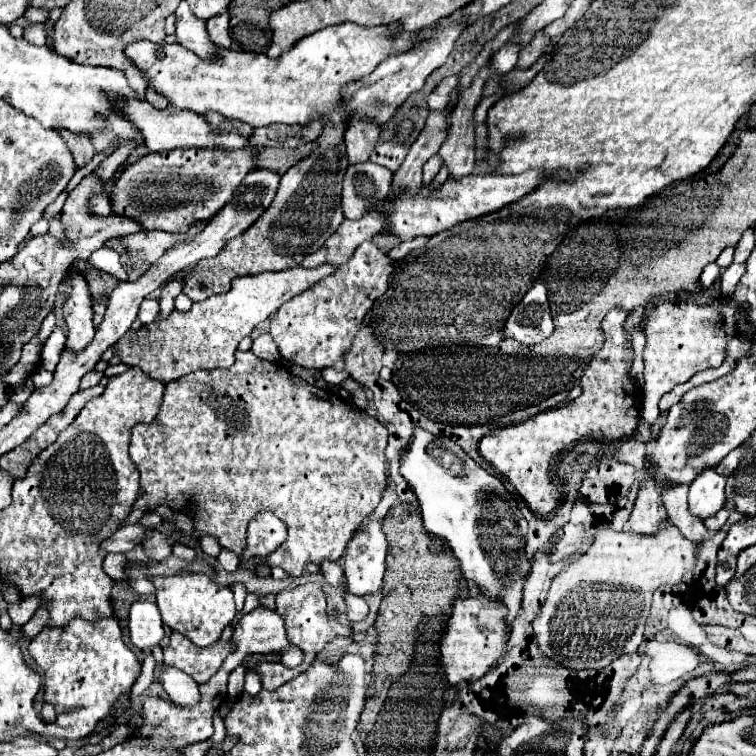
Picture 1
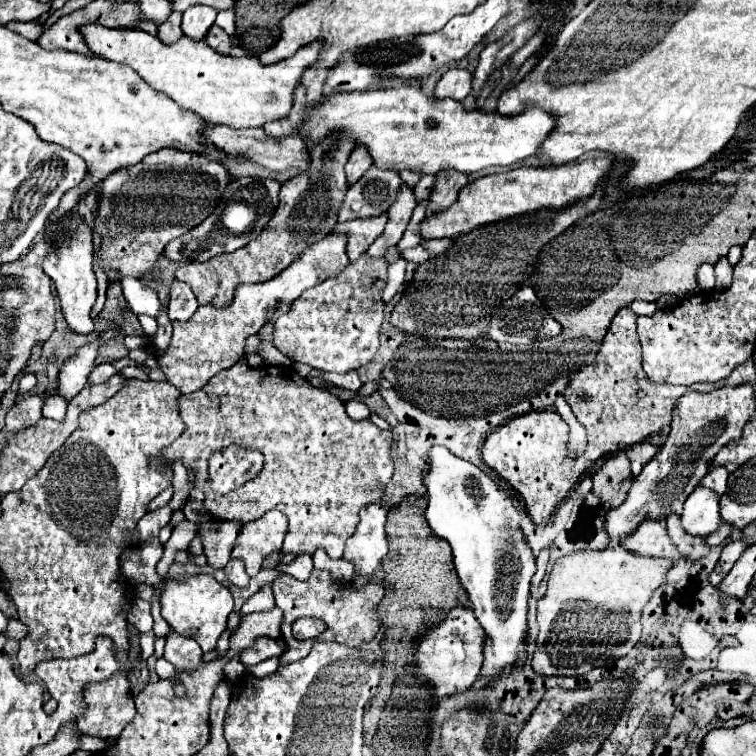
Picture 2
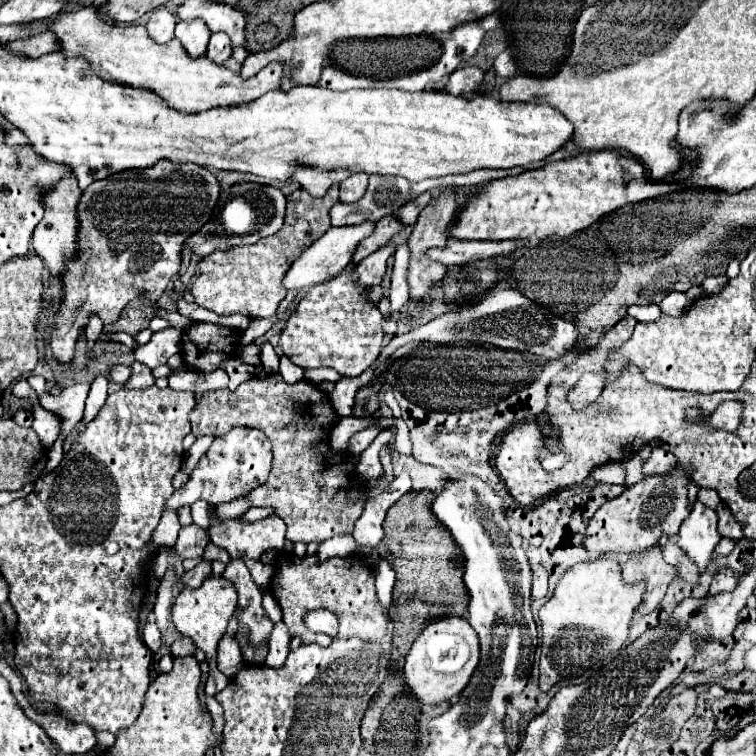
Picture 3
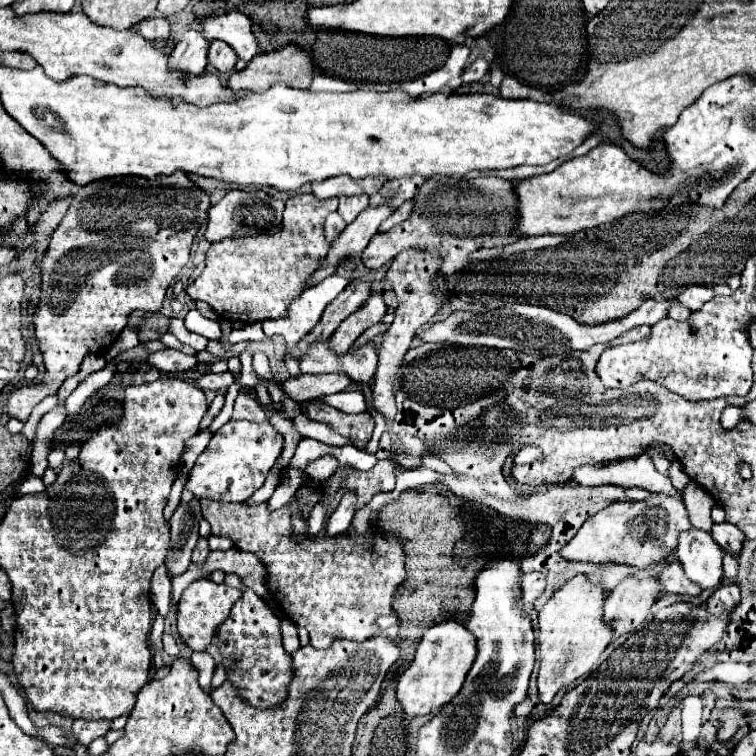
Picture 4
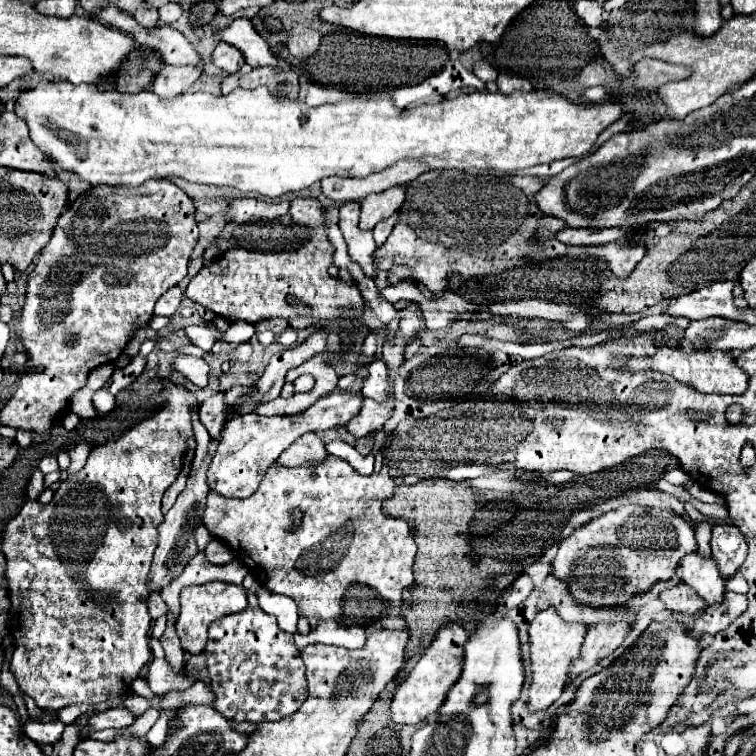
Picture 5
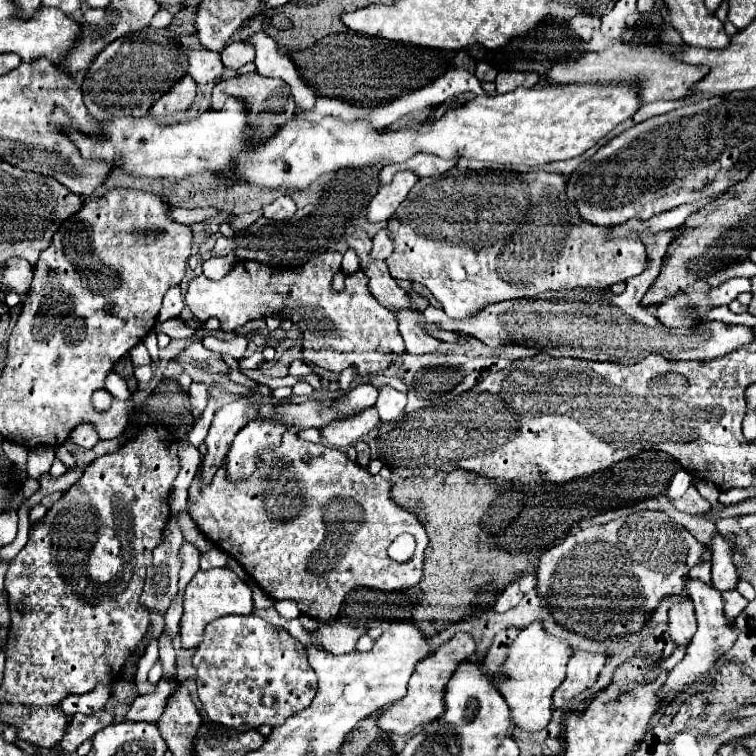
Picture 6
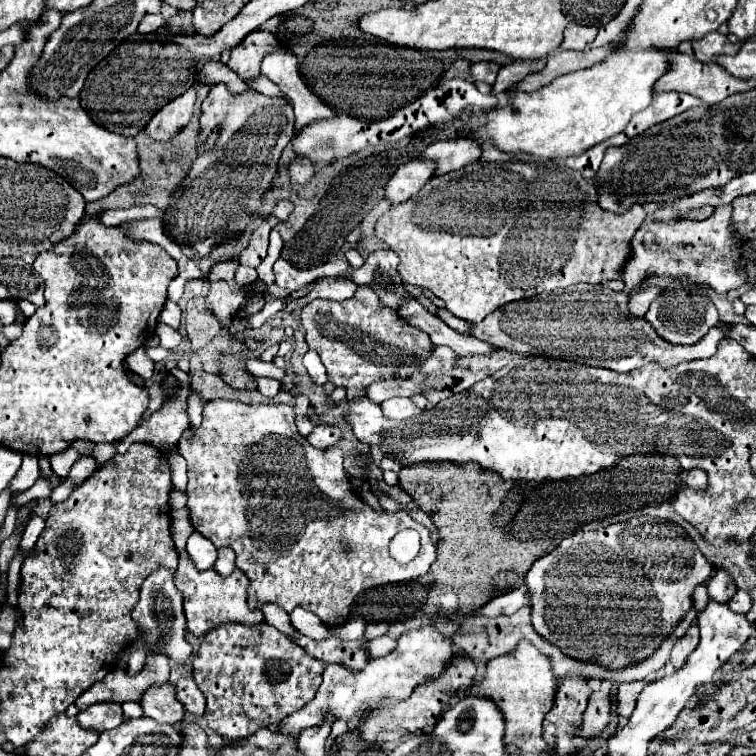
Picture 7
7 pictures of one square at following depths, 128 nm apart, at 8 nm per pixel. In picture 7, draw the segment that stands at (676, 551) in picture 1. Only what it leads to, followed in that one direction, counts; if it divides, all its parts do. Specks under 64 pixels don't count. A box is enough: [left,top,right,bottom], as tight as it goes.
[468,640,558,754]

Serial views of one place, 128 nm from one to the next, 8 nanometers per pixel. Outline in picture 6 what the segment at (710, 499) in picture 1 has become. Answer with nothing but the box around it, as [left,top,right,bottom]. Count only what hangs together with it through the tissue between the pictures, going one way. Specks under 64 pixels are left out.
[660,578,736,702]

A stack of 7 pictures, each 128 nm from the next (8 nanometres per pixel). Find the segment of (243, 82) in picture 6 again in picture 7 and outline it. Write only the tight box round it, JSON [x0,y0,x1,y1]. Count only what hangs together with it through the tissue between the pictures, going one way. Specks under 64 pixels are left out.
[162,84,294,256]

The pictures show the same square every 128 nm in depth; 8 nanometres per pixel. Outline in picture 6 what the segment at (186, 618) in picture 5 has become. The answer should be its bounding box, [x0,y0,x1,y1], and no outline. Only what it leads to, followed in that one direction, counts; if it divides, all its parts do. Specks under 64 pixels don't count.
[180,568,252,648]

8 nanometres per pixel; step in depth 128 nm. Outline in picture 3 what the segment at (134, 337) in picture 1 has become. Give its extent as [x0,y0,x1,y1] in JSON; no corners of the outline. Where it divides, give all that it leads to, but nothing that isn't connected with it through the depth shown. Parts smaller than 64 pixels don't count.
[182,222,374,374]

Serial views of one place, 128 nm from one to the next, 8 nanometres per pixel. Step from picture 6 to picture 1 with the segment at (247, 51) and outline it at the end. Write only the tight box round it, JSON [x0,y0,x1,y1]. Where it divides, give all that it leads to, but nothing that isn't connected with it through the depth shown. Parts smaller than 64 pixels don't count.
[206,12,230,48]

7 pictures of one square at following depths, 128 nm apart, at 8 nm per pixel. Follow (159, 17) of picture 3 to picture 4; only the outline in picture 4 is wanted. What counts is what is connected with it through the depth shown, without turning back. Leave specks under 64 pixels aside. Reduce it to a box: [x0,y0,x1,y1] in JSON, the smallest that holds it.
[140,18,172,40]

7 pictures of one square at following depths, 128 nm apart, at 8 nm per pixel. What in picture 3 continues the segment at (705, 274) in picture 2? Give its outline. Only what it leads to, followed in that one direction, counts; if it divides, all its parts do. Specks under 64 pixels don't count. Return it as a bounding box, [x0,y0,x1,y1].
[702,276,728,294]

